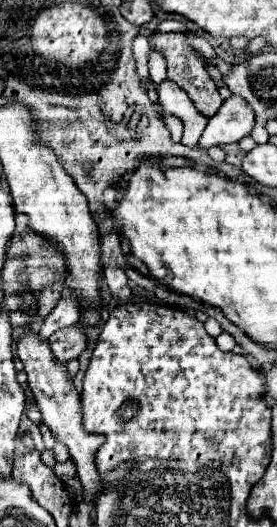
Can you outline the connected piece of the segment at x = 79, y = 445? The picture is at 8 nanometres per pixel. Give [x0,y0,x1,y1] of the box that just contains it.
[17,331,101,501]

